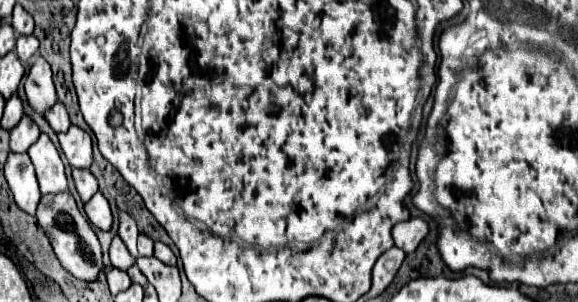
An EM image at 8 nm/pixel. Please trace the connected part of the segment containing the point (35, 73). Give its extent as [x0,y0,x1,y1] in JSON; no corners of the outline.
[25,55,57,113]

